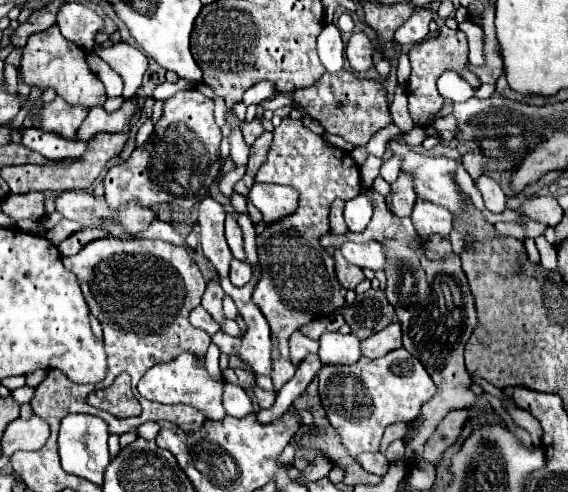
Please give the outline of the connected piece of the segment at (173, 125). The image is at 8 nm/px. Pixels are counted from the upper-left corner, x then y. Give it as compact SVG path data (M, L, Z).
M197 89L179 91L165 101L163 117L155 123L151 137L141 149L135 149L131 157L111 167L103 179L105 199L117 209L123 203L139 201L141 205L197 205L209 195L209 187L217 181L221 129L213 119L213 101L201 95Z

